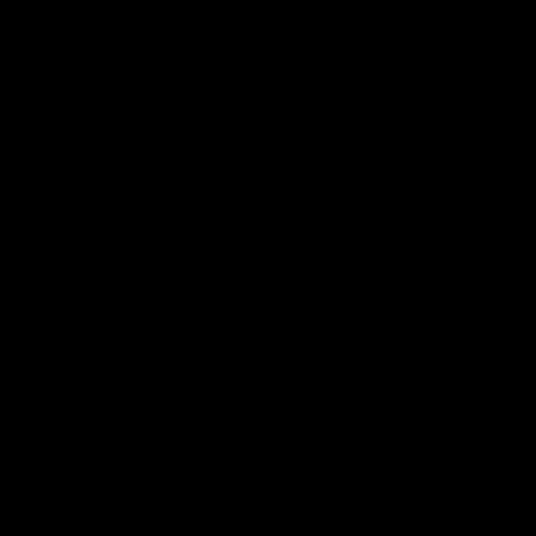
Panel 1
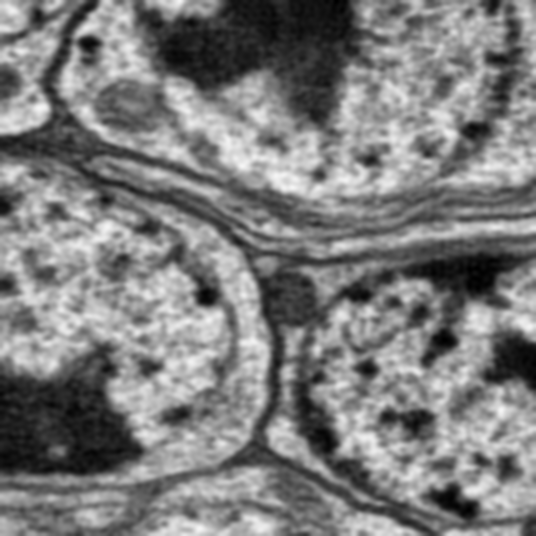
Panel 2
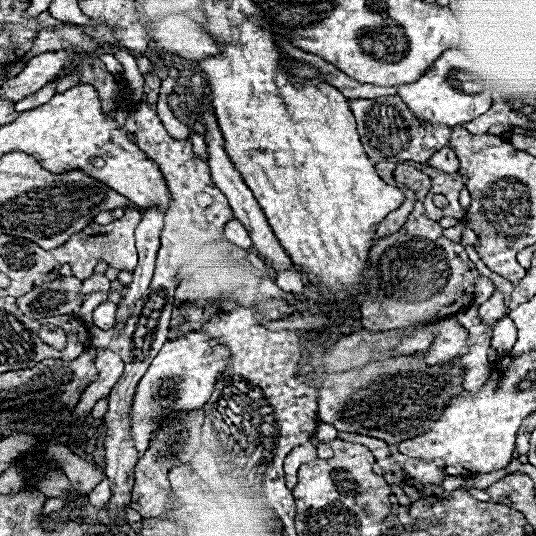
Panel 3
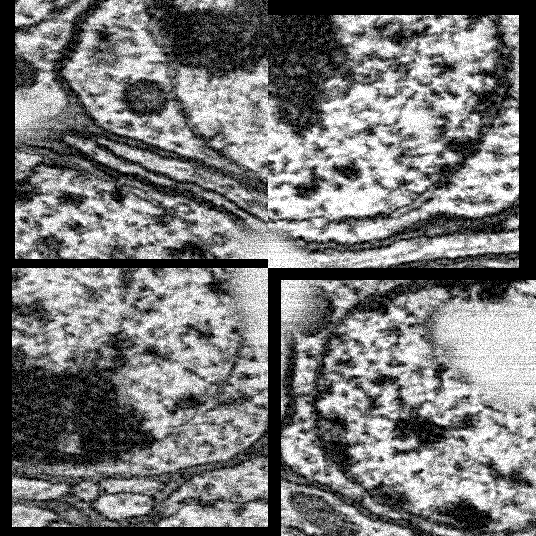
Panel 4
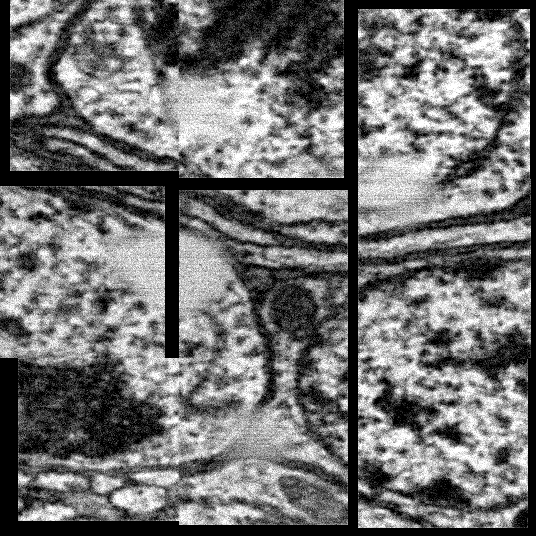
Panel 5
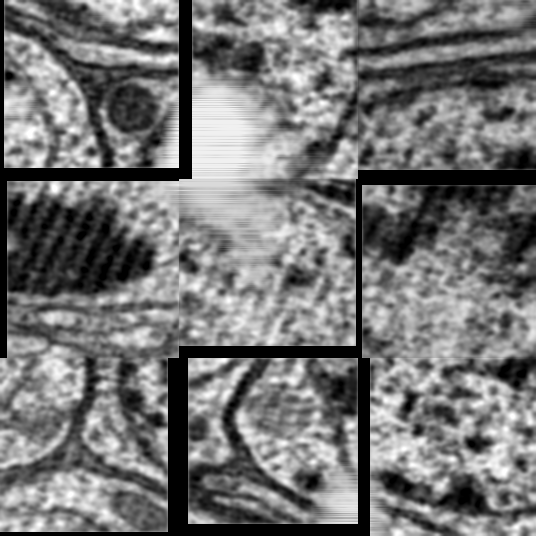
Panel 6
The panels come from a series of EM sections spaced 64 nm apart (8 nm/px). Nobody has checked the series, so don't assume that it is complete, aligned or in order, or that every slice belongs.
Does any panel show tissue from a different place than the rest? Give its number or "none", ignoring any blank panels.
3

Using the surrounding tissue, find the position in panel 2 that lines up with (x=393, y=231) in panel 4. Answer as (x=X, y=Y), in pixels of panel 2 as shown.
(x=410, y=217)

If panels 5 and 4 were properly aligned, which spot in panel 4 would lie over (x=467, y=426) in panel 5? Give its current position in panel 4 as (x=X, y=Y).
(x=488, y=446)

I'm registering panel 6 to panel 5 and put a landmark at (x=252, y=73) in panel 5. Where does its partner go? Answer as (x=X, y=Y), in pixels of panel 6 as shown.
(x=449, y=259)

